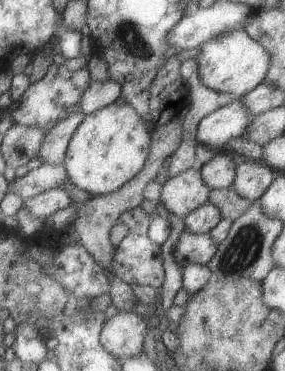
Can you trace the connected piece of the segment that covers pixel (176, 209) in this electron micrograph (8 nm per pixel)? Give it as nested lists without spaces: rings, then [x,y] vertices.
[[[184,171],[163,185],[159,202],[168,212],[186,218],[192,211],[209,203],[212,189],[204,181],[202,171]]]

